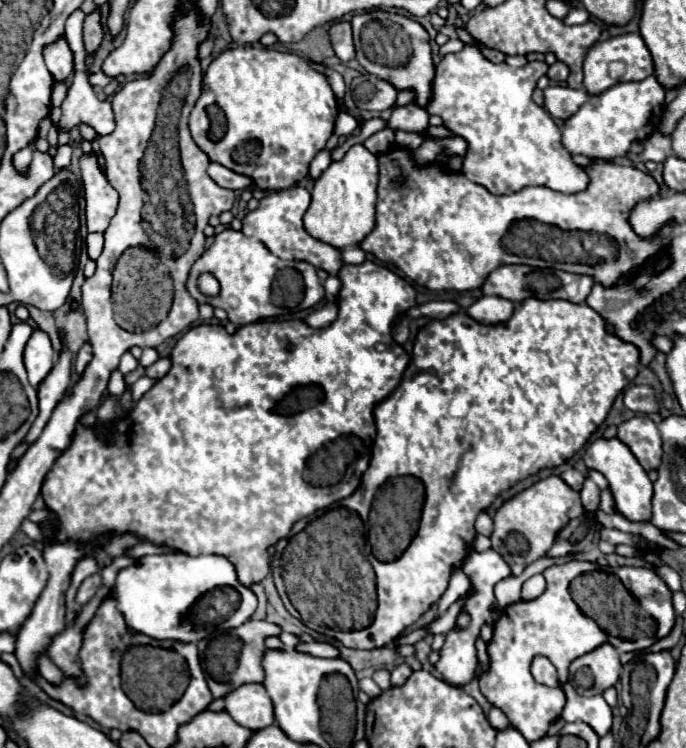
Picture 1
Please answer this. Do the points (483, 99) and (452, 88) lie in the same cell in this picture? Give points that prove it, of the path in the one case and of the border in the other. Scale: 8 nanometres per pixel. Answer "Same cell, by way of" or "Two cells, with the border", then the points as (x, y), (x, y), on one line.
Same cell, by way of (468, 89)

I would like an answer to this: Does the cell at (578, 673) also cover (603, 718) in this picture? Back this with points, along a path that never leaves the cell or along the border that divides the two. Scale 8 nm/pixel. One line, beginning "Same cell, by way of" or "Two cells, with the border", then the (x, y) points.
Two cells, with the border (569, 681), (569, 684), (573, 686), (573, 688), (581, 696), (593, 697), (596, 695), (603, 695)

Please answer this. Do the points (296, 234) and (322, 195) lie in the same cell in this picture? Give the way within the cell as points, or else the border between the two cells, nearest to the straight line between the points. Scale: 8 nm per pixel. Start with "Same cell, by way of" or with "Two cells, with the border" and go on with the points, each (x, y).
Two cells, with the border (311, 193), (309, 209), (303, 216), (305, 230), (313, 238), (326, 242), (341, 251)

